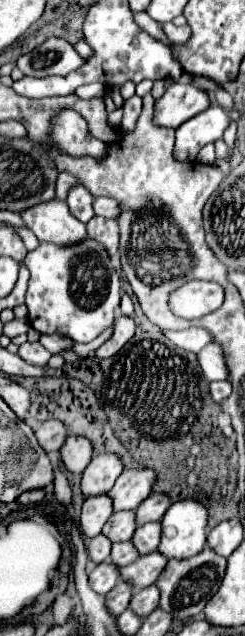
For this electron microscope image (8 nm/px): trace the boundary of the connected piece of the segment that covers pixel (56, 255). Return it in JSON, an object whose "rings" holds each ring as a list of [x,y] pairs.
{"rings":[[[87,238],[87,244],[75,248],[39,244],[37,250],[27,254],[25,266],[31,272],[25,296],[29,322],[41,334],[59,332],[79,344],[87,344],[115,320],[115,310],[121,300],[121,280],[107,252],[99,248],[99,242]]]}

